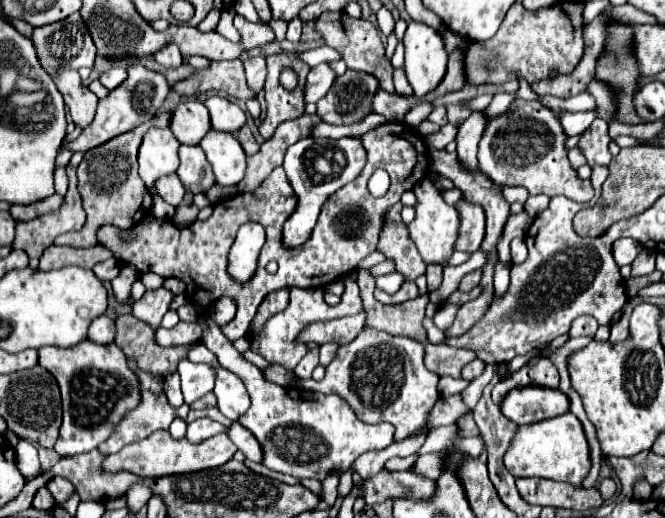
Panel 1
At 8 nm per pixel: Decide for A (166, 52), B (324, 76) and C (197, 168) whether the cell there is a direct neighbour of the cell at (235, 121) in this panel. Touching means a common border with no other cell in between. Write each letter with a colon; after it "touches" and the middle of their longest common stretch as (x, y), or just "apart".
A: apart
B: apart
C: apart

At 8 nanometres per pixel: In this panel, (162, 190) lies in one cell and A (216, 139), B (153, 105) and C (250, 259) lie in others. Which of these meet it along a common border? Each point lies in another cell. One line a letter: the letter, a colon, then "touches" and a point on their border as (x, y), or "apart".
A: apart
B: apart
C: apart

